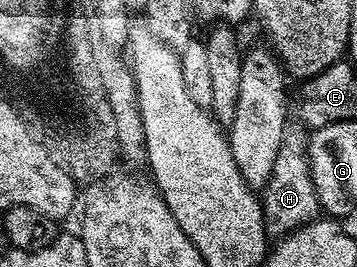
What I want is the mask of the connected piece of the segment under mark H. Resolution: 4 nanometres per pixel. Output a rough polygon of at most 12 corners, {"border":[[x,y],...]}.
{"border":[[290,125],[261,198],[280,240],[319,212],[309,134]]}

